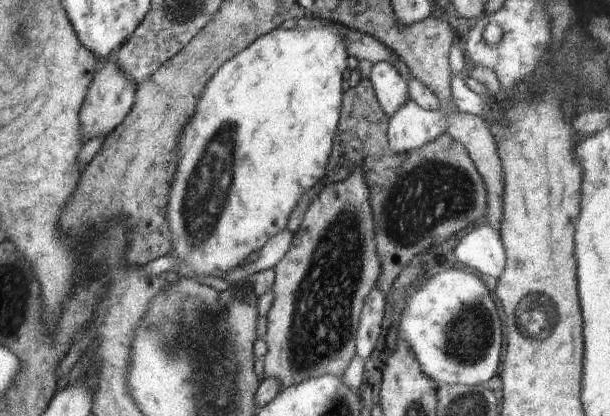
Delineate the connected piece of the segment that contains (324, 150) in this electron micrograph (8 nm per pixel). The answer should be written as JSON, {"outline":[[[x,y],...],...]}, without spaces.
{"outline":[[[314,22],[314,26],[302,31],[277,27],[271,32],[254,40],[247,48],[238,52],[233,58],[224,62],[220,69],[209,79],[204,86],[200,98],[197,99],[196,111],[185,125],[181,138],[178,140],[178,163],[174,172],[172,185],[169,189],[168,203],[166,204],[166,219],[172,233],[172,247],[167,254],[176,261],[174,270],[181,276],[195,277],[225,277],[234,268],[241,266],[241,262],[251,256],[253,252],[260,252],[263,245],[283,229],[287,228],[289,215],[299,199],[313,188],[317,182],[323,182],[326,166],[337,138],[337,125],[340,119],[340,106],[346,84],[343,82],[343,70],[349,54],[346,52],[344,41],[340,37],[340,28],[327,22]]]}

